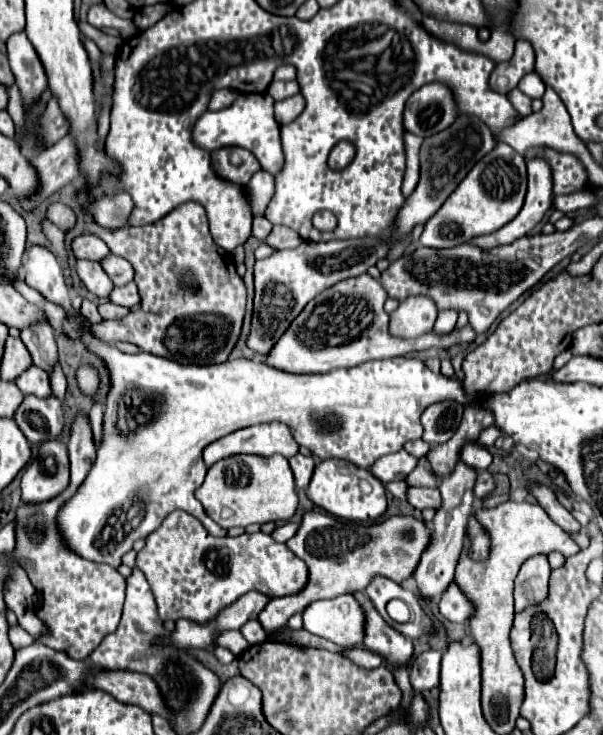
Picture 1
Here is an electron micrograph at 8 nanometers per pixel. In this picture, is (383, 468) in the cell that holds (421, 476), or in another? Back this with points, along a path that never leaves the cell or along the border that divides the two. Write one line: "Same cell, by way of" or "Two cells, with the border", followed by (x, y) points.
Two cells, with the border (406, 481), (407, 476), (409, 476), (409, 474), (411, 474), (411, 472), (413, 472), (413, 470), (417, 467), (418, 459)

